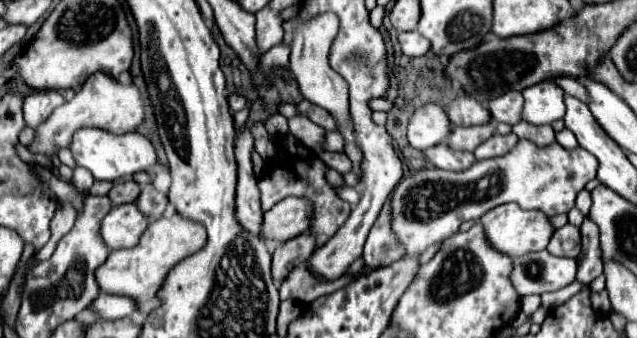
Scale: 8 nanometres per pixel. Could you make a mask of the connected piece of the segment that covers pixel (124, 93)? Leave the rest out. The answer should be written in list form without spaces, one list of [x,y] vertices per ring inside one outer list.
[[[96,72],[86,80],[82,90],[70,102],[58,106],[58,110],[54,110],[54,114],[50,114],[50,118],[42,126],[38,126],[28,150],[32,154],[44,154],[48,158],[54,158],[62,148],[70,148],[72,134],[78,128],[106,128],[112,134],[126,134],[134,132],[142,120],[144,108],[140,102],[138,88],[134,84],[116,84],[108,74]]]

